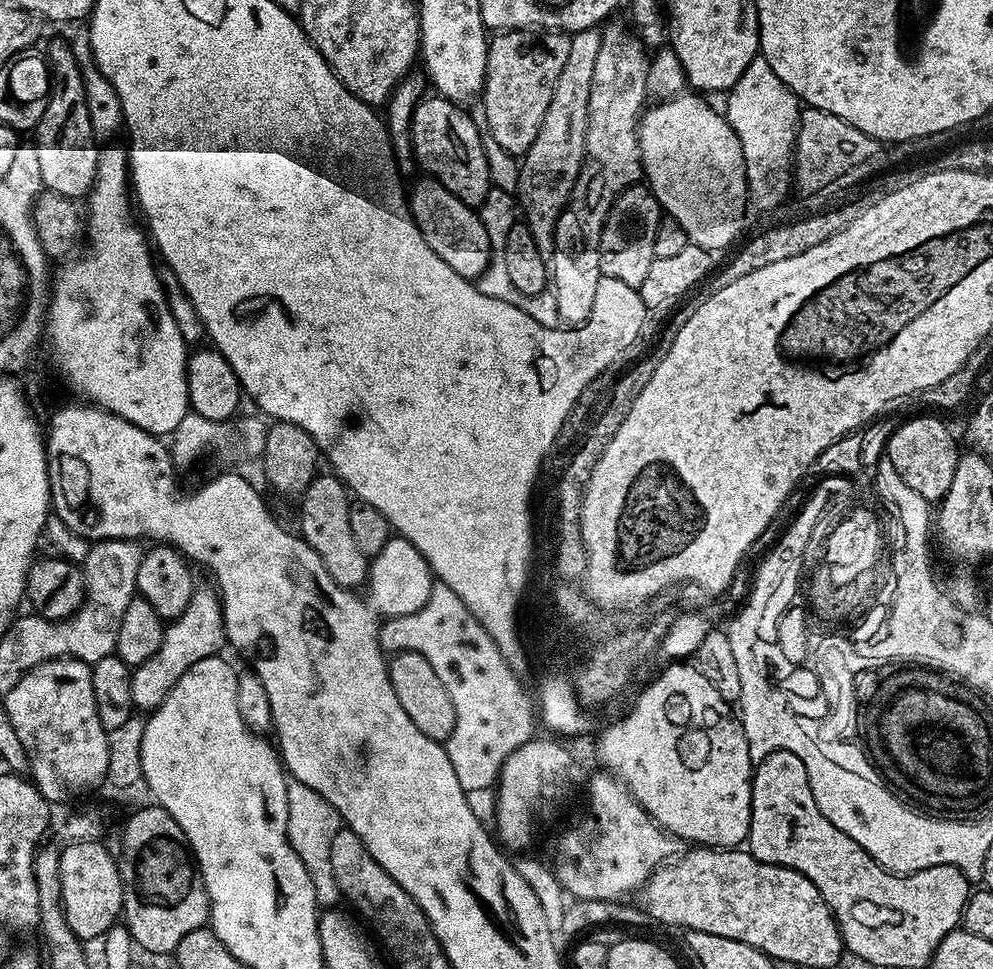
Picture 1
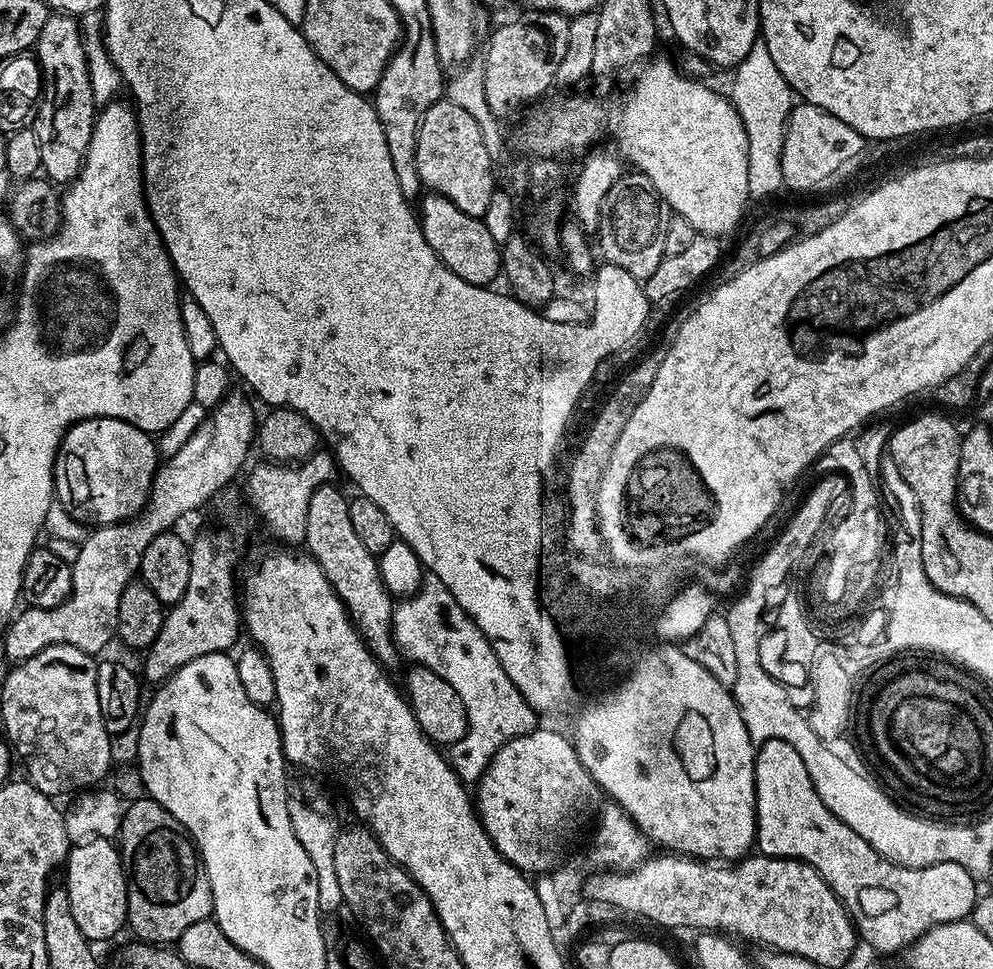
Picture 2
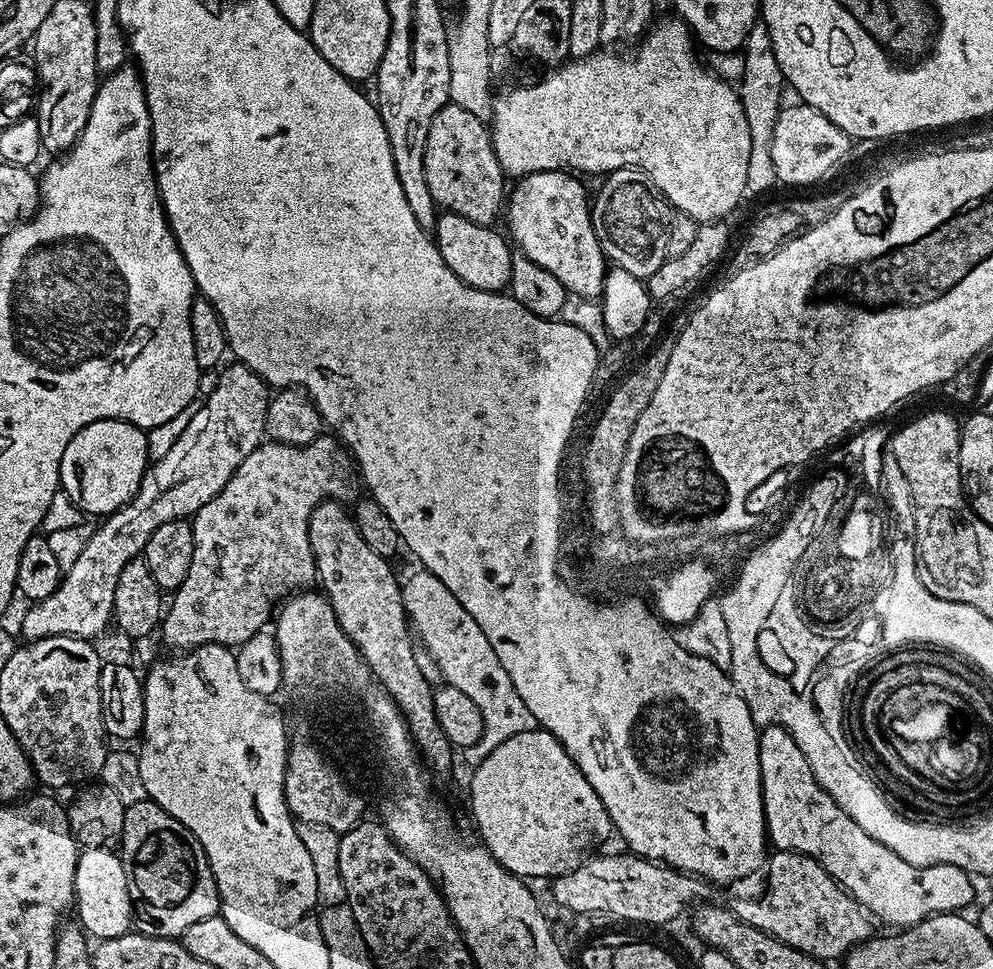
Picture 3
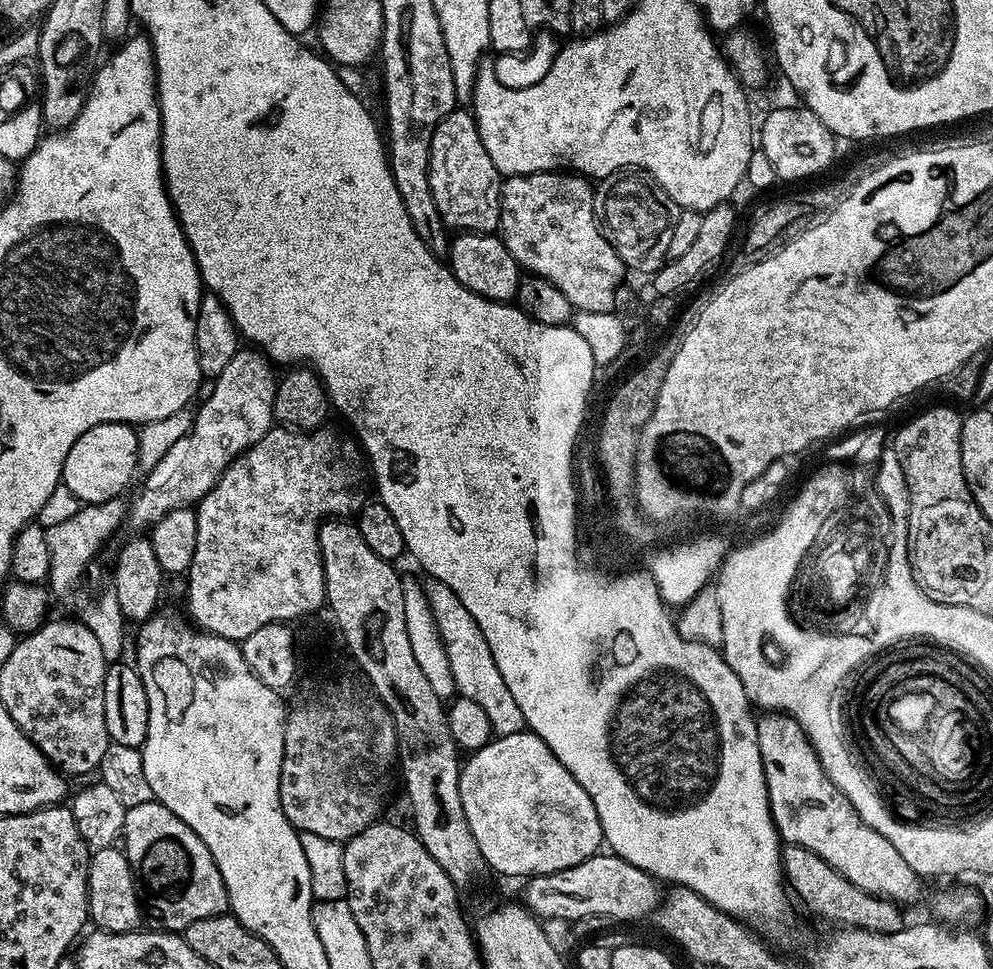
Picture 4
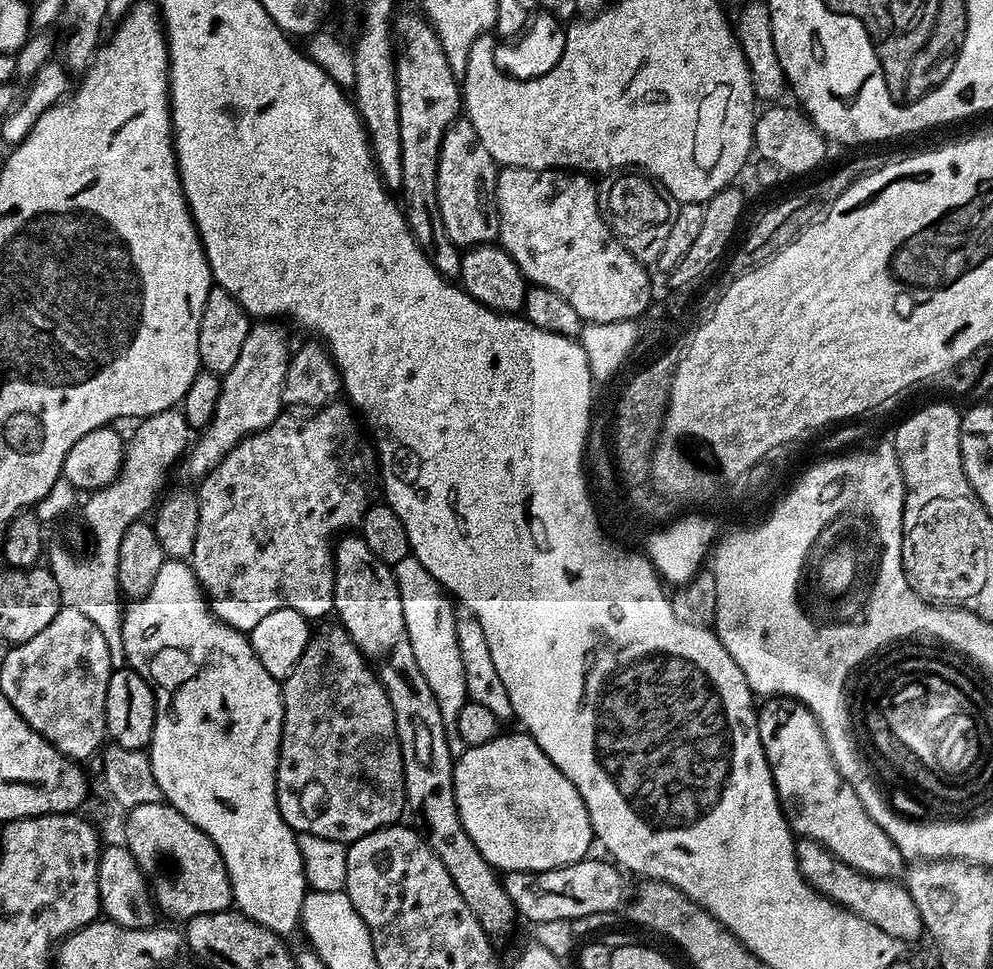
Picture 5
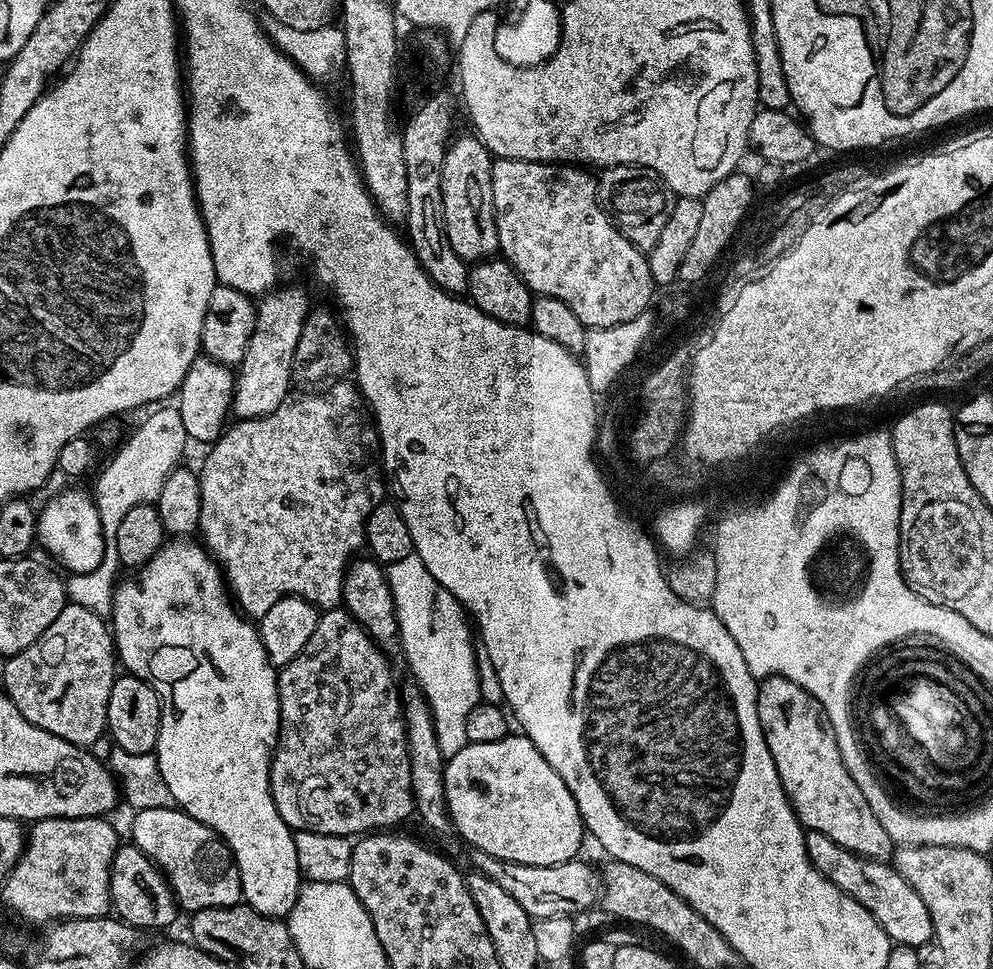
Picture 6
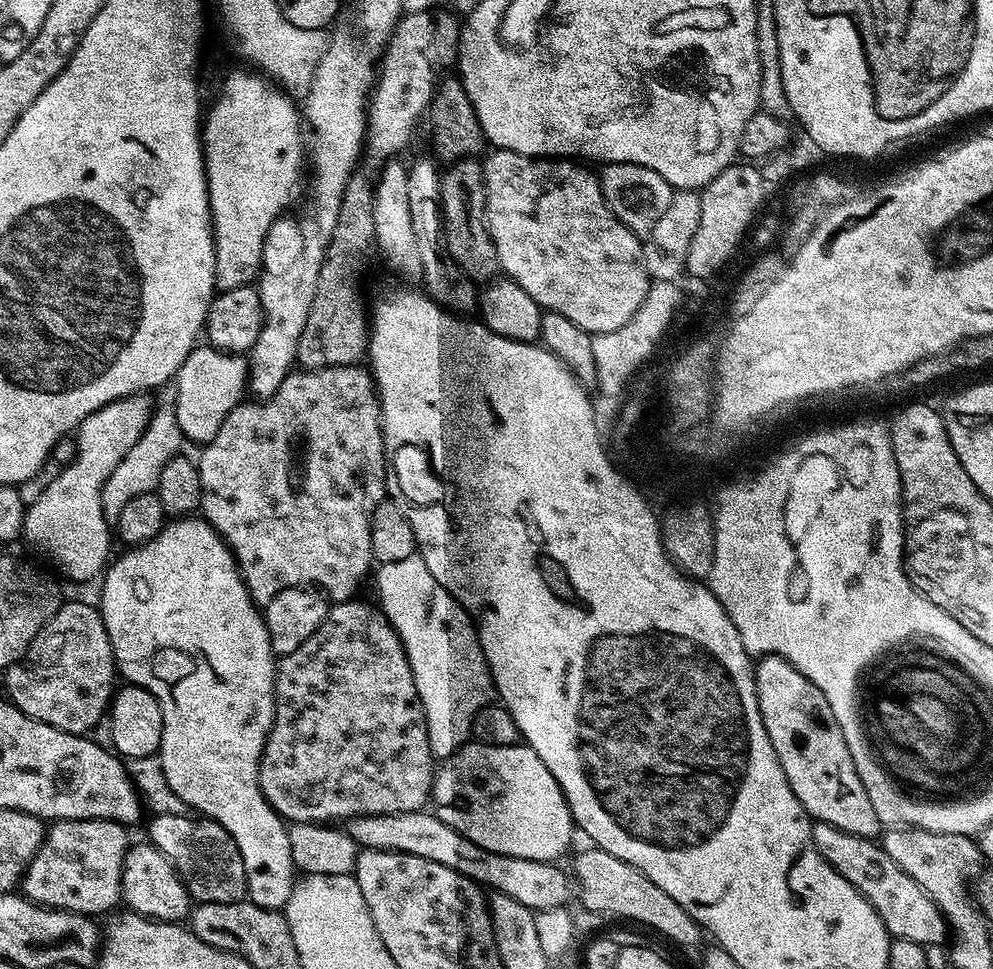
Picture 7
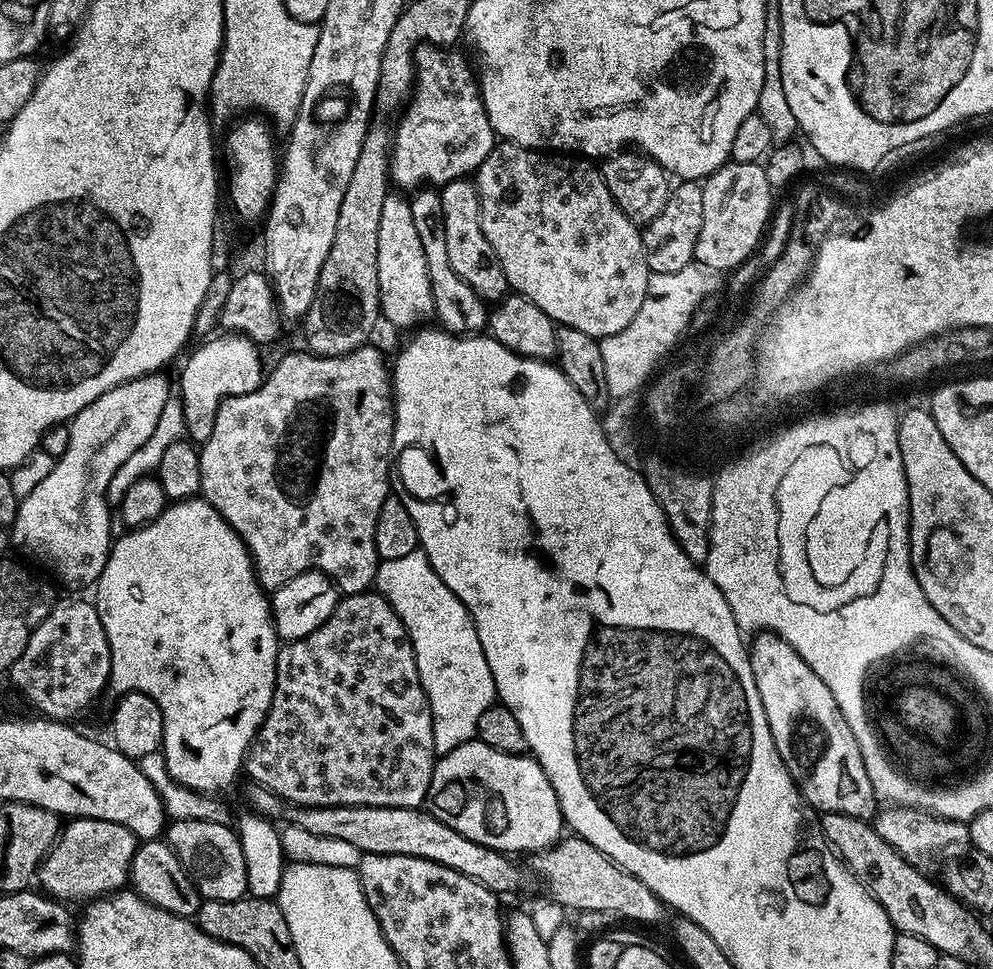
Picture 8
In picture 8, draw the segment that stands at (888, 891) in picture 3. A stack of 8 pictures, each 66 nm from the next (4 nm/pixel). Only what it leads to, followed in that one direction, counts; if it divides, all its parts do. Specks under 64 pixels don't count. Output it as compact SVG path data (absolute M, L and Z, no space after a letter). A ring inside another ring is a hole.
M756 634L750 640L750 659L754 682L760 685L762 710L768 715L770 734L776 740L778 754L784 758L784 764L792 774L792 779L802 781L802 792L817 813L847 812L857 820L871 821L874 816L874 797L872 784L865 777L864 763L858 755L854 734L848 731L846 718L840 716L838 702L832 700L830 686L822 682L801 660L792 647L784 643L780 636Z

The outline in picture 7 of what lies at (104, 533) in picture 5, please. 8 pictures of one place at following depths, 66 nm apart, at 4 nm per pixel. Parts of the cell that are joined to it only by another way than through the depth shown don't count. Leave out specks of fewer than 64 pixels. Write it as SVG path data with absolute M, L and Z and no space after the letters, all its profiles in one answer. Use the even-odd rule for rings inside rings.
M157 407L152 413L152 420L146 426L146 430L142 434L142 438L138 438L138 442L134 442L134 446L130 446L130 454L126 454L126 458L122 458L122 462L118 462L114 474L110 474L110 478L106 478L106 482L102 486L102 510L104 517L110 522L114 522L118 518L118 514L122 514L122 510L126 507L126 502L130 502L130 498L136 498L138 494L146 492L155 492L158 486L158 478L162 478L162 469L165 468L166 462L170 462L170 458L181 455L185 439L182 430L178 426L178 418L175 417L173 409Z

